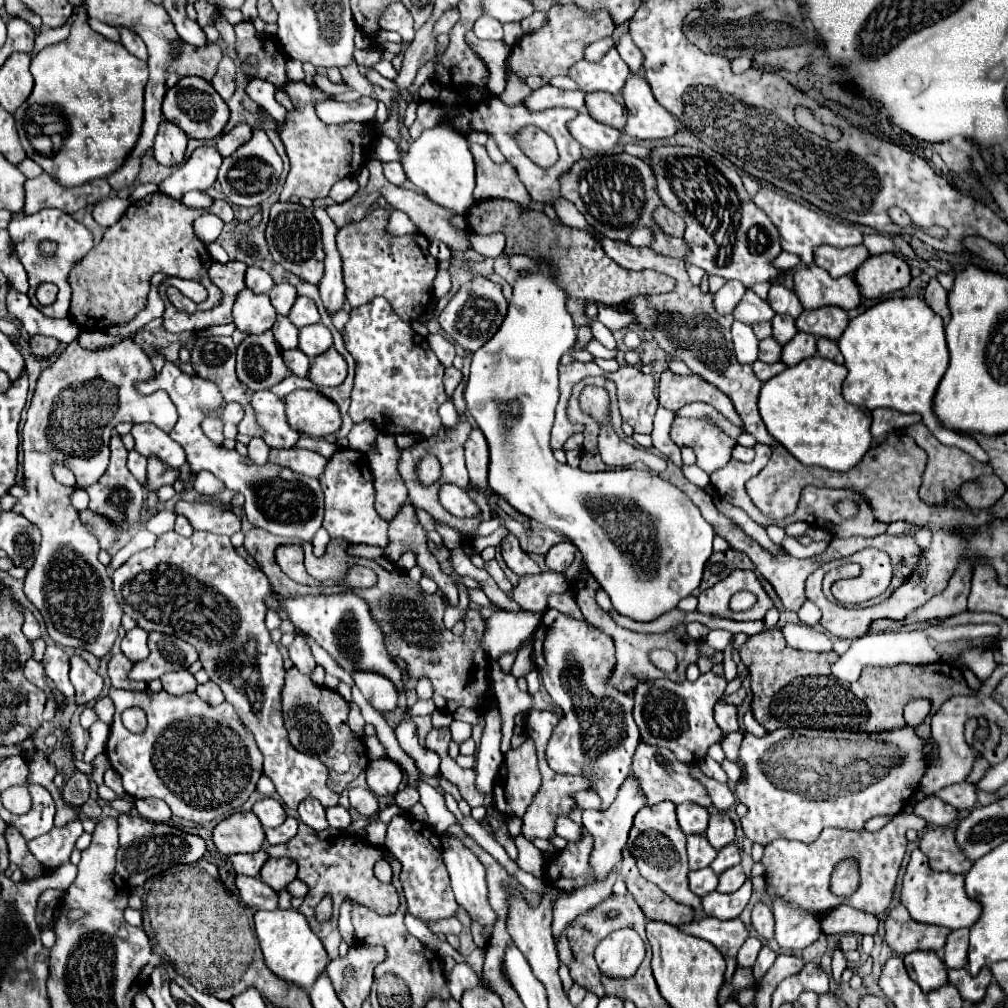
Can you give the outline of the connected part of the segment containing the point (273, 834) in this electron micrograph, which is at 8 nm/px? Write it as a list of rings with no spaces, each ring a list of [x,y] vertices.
[[[287,817],[283,825],[275,827],[275,829],[267,829],[267,841],[271,845],[279,845],[279,843],[287,843],[289,839],[293,839],[297,835],[297,825],[299,821],[293,817]]]

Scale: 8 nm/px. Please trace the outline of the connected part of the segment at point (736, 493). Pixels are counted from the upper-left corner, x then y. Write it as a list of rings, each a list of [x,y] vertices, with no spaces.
[[[757,443],[755,447],[755,459],[751,463],[741,463],[731,459],[727,467],[711,473],[711,485],[715,487],[717,495],[725,501],[729,501],[735,507],[741,507],[753,521],[757,521],[759,525],[767,527],[767,525],[775,523],[773,519],[767,519],[751,501],[749,495],[745,493],[745,483],[755,477],[769,461],[771,457],[771,449],[767,445]]]

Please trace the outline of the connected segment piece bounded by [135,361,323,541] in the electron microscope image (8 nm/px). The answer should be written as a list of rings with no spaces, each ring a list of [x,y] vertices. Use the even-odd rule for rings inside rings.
[[[167,361],[161,369],[161,375],[155,375],[149,381],[138,382],[135,387],[143,395],[149,395],[159,389],[169,393],[179,413],[179,421],[169,435],[185,449],[187,463],[189,463],[189,475],[197,475],[199,471],[207,469],[215,477],[219,477],[227,489],[235,493],[243,493],[245,513],[251,525],[261,527],[279,537],[301,539],[301,541],[313,539],[313,535],[317,533],[323,521],[323,491],[321,491],[319,479],[295,473],[275,463],[257,465],[255,461],[251,461],[249,457],[243,457],[235,449],[225,449],[223,445],[215,445],[201,431],[205,413],[223,403],[219,389],[211,381],[205,381],[197,375],[187,375],[175,363]]]

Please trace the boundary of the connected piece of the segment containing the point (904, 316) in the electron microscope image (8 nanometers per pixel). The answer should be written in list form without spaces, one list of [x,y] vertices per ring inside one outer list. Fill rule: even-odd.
[[[893,297],[869,307],[865,313],[851,319],[837,345],[845,357],[845,367],[849,369],[843,381],[843,397],[849,403],[869,411],[877,407],[891,407],[903,413],[921,413],[922,422],[941,443],[959,447],[979,461],[987,461],[987,453],[979,449],[979,443],[973,437],[943,427],[933,413],[931,403],[939,381],[947,371],[949,351],[943,319],[935,315],[923,299]]]

